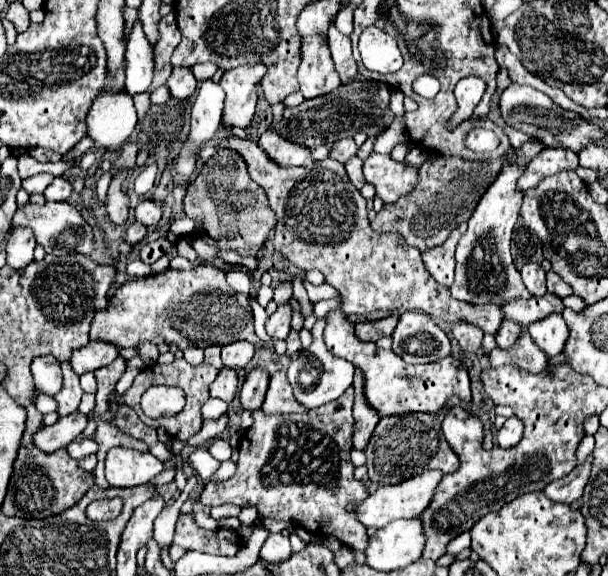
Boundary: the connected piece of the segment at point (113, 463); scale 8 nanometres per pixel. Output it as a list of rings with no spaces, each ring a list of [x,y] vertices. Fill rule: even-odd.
[[[115,447],[107,453],[105,459],[105,479],[111,487],[135,487],[135,485],[143,485],[151,479],[155,479],[159,473],[163,471],[163,463],[151,455],[149,451],[141,453],[137,449],[125,449],[125,447]]]

